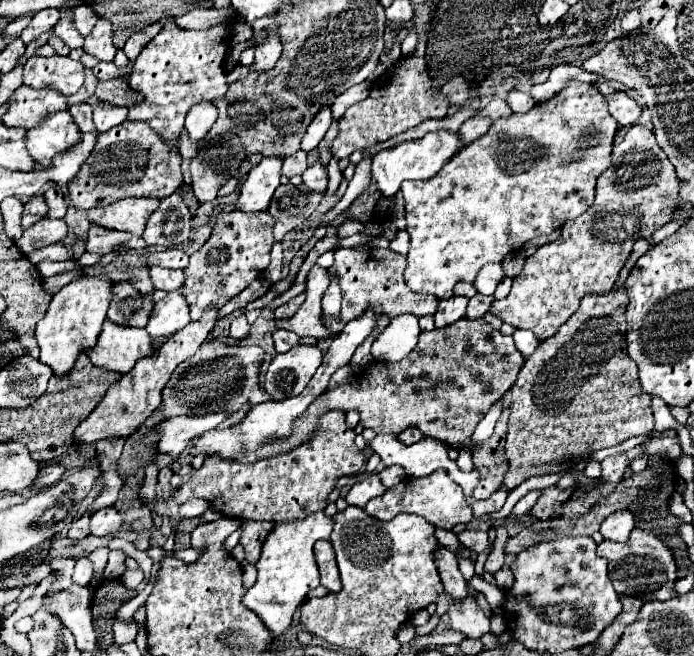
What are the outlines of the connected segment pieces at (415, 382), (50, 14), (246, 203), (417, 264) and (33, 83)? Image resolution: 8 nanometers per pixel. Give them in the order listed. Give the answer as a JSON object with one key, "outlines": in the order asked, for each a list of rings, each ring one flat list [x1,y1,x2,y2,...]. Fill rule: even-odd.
{"outlines":[[[463,317,443,329,435,327,431,331,421,331,419,345,401,363,371,363,367,369,357,373,355,385,347,383,321,393,317,401,305,409,301,419,297,419,289,439,277,441,277,445,265,445,265,449,247,453,237,461,257,463,261,459,293,451,313,437,319,427,319,419,329,411,357,411,361,415,359,423,375,433,399,435,407,427,417,427,427,437,439,439,449,447,461,447,491,405,495,405,513,387,523,361,525,359,517,351,513,337,501,335,485,319],[431,339,441,339,441,355]],[[43,9,39,13,35,13,29,21,29,25,23,29,21,39,23,43,31,43,35,39,39,39,43,33,47,33,55,23,59,21,59,11,57,9]],[[263,157,263,161,249,171,239,191,239,211,257,213,269,207,275,189,281,185,281,161,283,157]],[[571,79,567,83,567,87,563,87,555,97,551,97,549,101,537,103,533,105,527,113,513,113,509,117,497,119,489,131,485,135,481,135,477,141,465,145,455,157,451,157,437,175,433,175,427,181,403,181,401,183,401,193,405,199,405,217,407,217,407,233,411,235,411,249,407,253,407,267,405,267,405,283,409,285,409,289,413,289,415,293,421,295,437,295,439,299,449,299,453,295,453,285,457,281,465,281,465,283,473,283,475,275,479,273,479,269,485,263,501,263,505,259,505,255,515,253,523,247,525,241,537,237,537,235,545,235,551,233,555,229,559,229,565,221,581,215,595,197,595,181,597,177,609,169,611,165,611,147,613,147,613,137,617,131,617,121,611,117,611,113,607,111,607,101,601,95,601,91,597,89,597,83,581,83]],[[31,57,23,67,23,83,33,89,53,89,69,97,83,85,85,67,71,57]]]}

